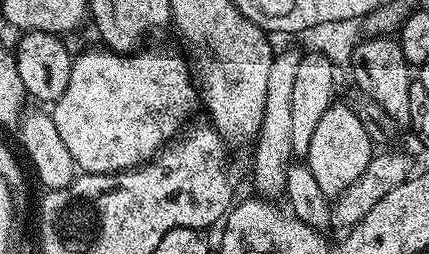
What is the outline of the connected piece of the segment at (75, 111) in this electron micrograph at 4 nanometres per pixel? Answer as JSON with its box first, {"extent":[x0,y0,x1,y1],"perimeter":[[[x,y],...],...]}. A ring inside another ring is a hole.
{"extent":[50,47,201,173],"perimeter":[[[106,47],[98,48],[87,49],[80,57],[78,54],[72,60],[69,84],[65,89],[65,95],[61,95],[61,99],[54,102],[53,108],[50,110],[51,118],[53,119],[53,123],[57,123],[57,131],[61,134],[65,147],[69,147],[69,155],[73,155],[76,166],[83,173],[122,173],[124,169],[138,169],[139,166],[147,164],[160,150],[170,145],[176,137],[184,132],[185,126],[188,124],[186,121],[194,115],[195,108],[200,108],[201,93],[197,88],[196,82],[193,80],[193,69],[186,56],[183,58],[178,57],[175,53],[154,53],[153,50],[147,48],[130,55],[124,55],[115,53]]]}

